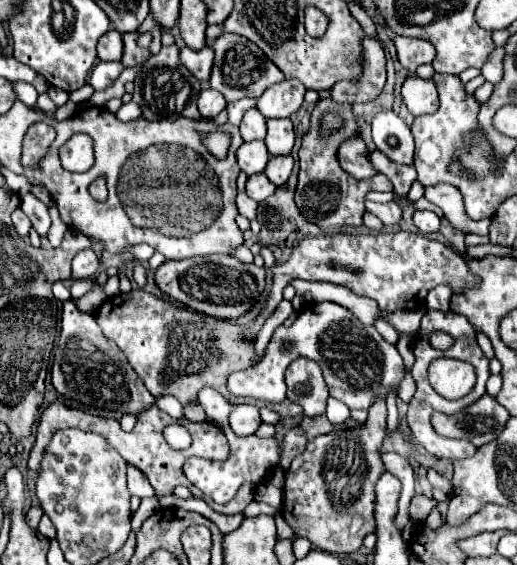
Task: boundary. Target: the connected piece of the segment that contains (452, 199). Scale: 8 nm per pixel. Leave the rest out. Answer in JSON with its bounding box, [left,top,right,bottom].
[425,184,491,236]

